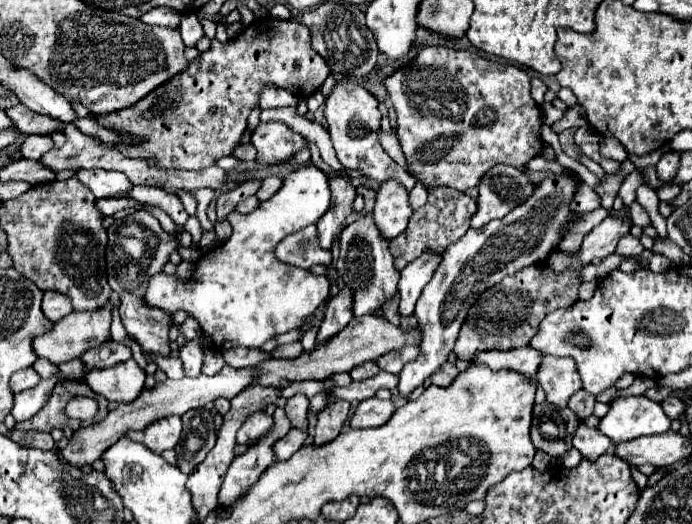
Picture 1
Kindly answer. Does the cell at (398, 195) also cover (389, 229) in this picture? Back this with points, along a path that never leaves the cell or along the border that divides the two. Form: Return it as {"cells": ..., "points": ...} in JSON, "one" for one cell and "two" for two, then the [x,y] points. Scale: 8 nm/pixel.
{"cells":"one","points":[[390,205]]}

